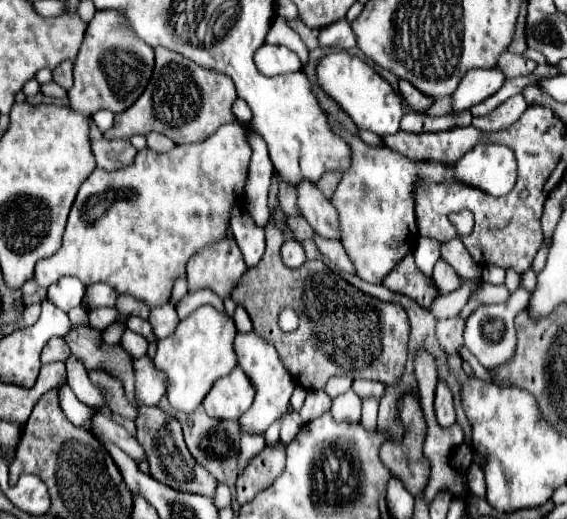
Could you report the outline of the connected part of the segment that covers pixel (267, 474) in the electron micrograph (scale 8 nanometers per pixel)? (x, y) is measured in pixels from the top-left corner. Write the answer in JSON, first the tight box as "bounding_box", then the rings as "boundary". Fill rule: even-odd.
{"bounding_box":[237,441,285,503],"boundary":[[[277,441],[273,447],[265,447],[239,475],[237,499],[249,503],[261,489],[271,485],[285,469],[285,443]]]}

